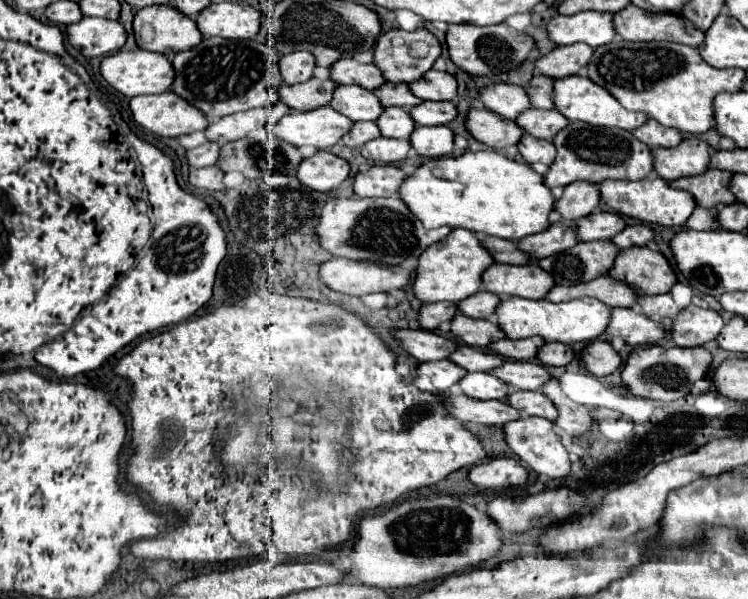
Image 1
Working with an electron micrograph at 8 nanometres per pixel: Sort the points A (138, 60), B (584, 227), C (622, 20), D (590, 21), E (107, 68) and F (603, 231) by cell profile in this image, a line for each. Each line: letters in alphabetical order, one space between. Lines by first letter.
A E
B F
C
D

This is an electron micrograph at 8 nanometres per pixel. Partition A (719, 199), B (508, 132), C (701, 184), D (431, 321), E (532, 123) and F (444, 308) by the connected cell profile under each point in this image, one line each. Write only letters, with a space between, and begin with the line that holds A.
A C
B
D F
E

